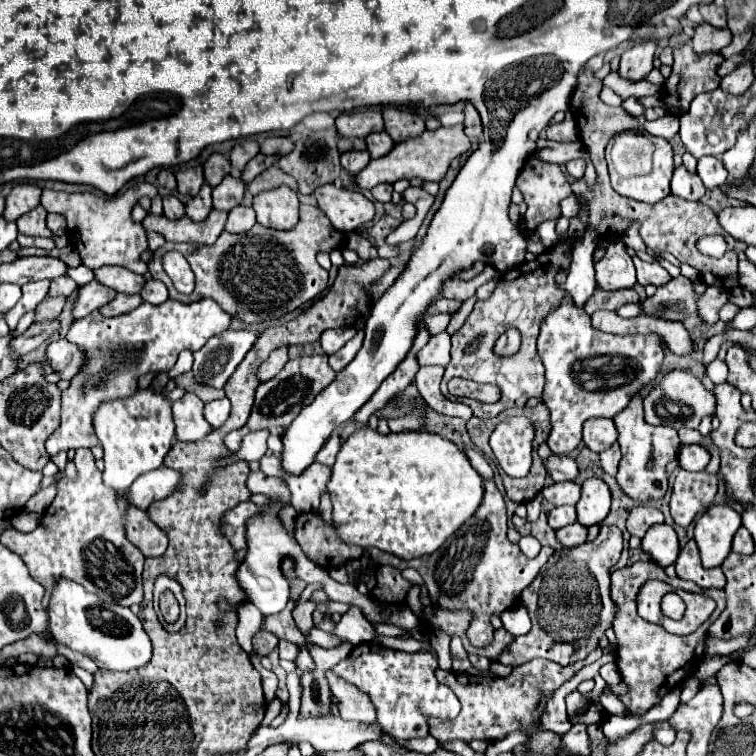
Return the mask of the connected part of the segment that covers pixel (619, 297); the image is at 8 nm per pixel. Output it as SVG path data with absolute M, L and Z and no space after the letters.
M599 288L593 292L593 296L585 302L585 312L593 314L597 310L613 310L617 312L623 304L637 302L639 296L635 290L621 290L621 292L601 292Z

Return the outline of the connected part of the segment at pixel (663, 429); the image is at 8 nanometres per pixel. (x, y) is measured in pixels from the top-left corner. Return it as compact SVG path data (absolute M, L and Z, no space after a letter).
M635 394L631 402L627 404L625 410L621 410L615 418L615 426L619 432L619 446L623 452L619 472L617 472L617 482L623 488L623 492L635 500L649 502L649 500L659 500L667 492L667 476L665 476L665 466L679 456L681 442L677 436L677 430L669 426L651 426L643 418L643 398L641 394Z

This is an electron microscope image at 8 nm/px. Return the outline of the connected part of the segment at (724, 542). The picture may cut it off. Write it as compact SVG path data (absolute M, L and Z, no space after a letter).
M731 506L709 508L695 524L695 542L703 568L717 568L731 554L731 540L741 526L741 516Z

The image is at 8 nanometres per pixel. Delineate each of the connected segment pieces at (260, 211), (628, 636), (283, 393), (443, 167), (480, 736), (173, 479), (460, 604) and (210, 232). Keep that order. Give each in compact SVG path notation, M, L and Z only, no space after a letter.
M281 186L257 194L253 198L253 210L257 212L257 222L261 226L289 230L299 220L299 198L295 190Z
M651 560L635 562L631 568L621 568L611 574L611 600L619 606L615 620L613 620L613 630L617 636L615 662L617 662L621 680L629 688L629 694L621 694L619 700L623 702L625 712L631 716L641 716L649 708L657 706L667 692L671 692L675 686L679 686L685 678L689 678L693 674L693 670L697 668L697 664L701 662L701 656L703 656L705 632L709 630L709 626L717 620L717 616L725 608L725 592L723 590L715 590L715 588L703 590L703 594L711 596L717 602L715 612L693 634L681 636L681 638L673 636L673 634L665 632L661 626L649 624L637 612L636 596L643 584L649 580L663 580L674 587L674 578L667 576L663 572L663 568Z
M305 356L305 358L295 358L289 360L289 364L271 380L261 382L257 388L257 396L255 396L255 404L251 410L251 416L247 420L247 424L239 430L233 430L225 436L225 446L231 452L237 452L241 446L241 440L245 434L255 432L255 430L269 430L271 434L281 436L287 426L295 420L295 416L301 412L301 408L313 400L313 396L317 396L317 392L321 392L323 388L327 388L331 384L331 380L335 378L335 372L329 368L327 364L327 356Z
M461 124L459 126L453 126L453 128L437 128L431 132L433 136L429 138L429 144L425 144L425 136L421 138L407 138L403 142L397 142L393 146L393 150L387 154L387 156L381 156L381 158L375 158L371 160L355 178L353 182L359 186L359 188L373 188L377 184L383 184L383 182L397 182L401 178L405 180L411 180L411 178L421 178L425 182L439 182L445 174L447 174L447 168L449 168L449 162L461 154L465 154L469 148L471 148L471 142L469 138L465 136Z
M597 648L587 656L587 660L571 664L571 666L559 666L549 660L535 658L527 664L517 666L509 678L483 678L483 676L469 676L469 674L457 674L457 672L445 672L441 668L435 670L435 676L441 684L449 686L455 696L461 702L461 712L453 720L442 720L431 717L428 719L429 733L435 737L439 743L449 740L487 740L487 742L497 742L503 740L509 732L513 730L523 730L535 726L537 720L537 710L545 708L545 702L553 696L553 692L567 682L573 674L577 674L585 664L595 662L601 658L603 651Z
M161 466L153 472L147 472L147 474L139 476L129 486L129 490L125 492L125 498L131 506L137 506L137 508L145 510L145 508L149 508L151 502L161 500L161 498L169 496L171 492L175 492L179 478L181 478L179 472Z
M485 480L483 488L485 494L477 512L455 534L451 534L437 552L407 562L409 568L415 568L423 576L429 596L439 608L467 608L473 612L475 618L467 636L475 646L485 646L493 640L493 626L489 622L491 614L501 614L509 606L515 606L521 590L531 584L541 566L553 554L553 550L545 546L541 548L539 558L527 560L521 556L517 544L507 540L507 514L501 492L493 480Z
M213 210L205 220L193 222L189 218L179 218L179 220L169 220L165 216L155 216L147 214L143 220L143 226L147 230L159 232L165 236L169 242L199 242L199 244L213 244L219 234L223 232L227 214Z

